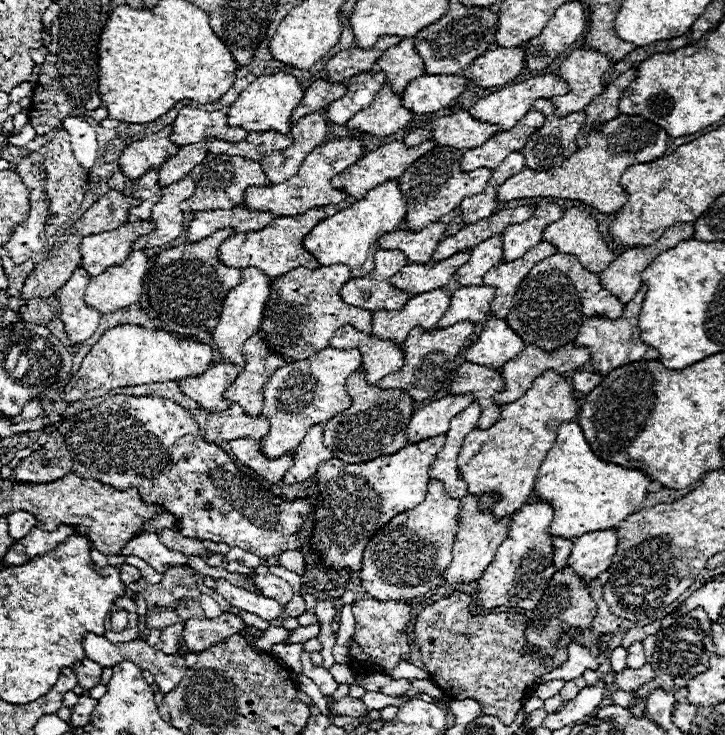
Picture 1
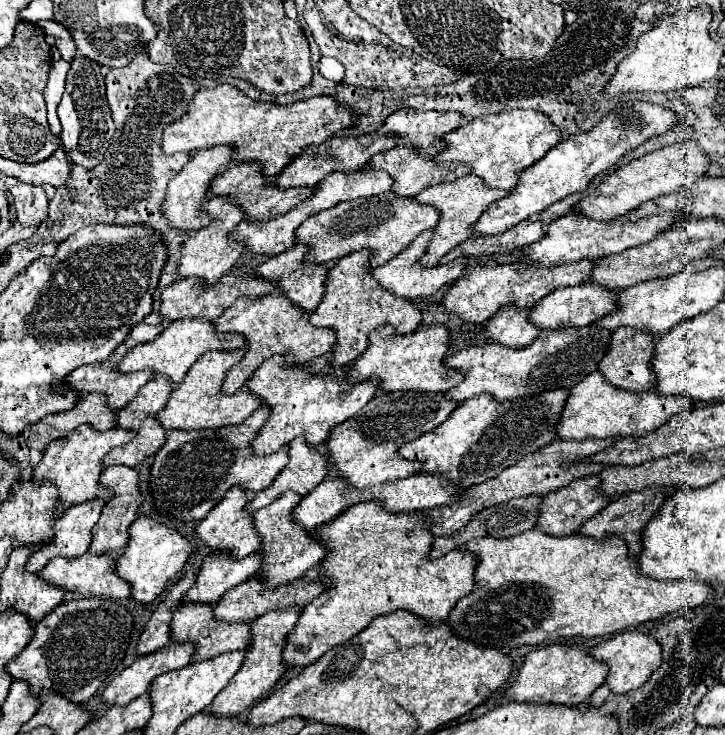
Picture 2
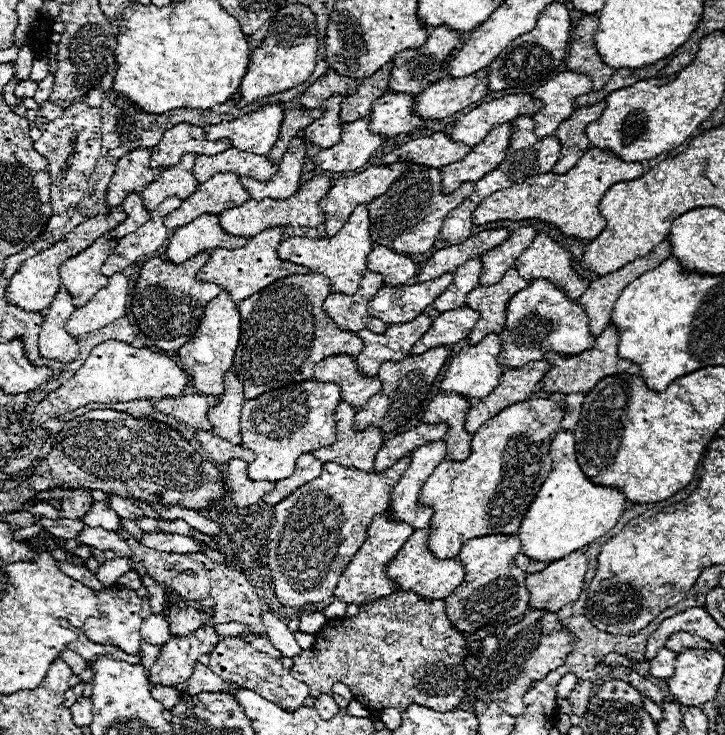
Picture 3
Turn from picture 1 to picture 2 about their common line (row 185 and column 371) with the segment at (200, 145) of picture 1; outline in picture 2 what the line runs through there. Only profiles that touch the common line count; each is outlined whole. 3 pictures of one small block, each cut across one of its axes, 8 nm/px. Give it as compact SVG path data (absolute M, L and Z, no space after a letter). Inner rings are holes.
M396 146L388 152L380 152L376 154L368 164L366 168L372 168L372 170L384 170L390 174L392 178L392 190L398 194L398 196L416 196L420 194L424 188L430 188L430 186L436 186L436 184L444 184L444 182L456 182L458 178L466 176L468 170L462 166L462 164L432 164L432 158L416 152L416 150L408 150L406 146Z

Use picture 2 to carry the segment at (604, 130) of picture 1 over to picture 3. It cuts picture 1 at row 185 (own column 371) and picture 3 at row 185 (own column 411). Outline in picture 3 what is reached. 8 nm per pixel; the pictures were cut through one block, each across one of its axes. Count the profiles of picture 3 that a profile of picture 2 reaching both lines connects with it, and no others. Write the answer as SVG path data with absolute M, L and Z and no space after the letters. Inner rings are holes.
M592 148L586 150L576 166L566 174L548 172L532 176L522 184L512 184L510 188L490 194L482 200L478 210L474 210L474 224L480 226L496 220L540 218L542 222L556 226L566 236L594 240L606 228L606 220L600 214L600 200L604 198L608 188L620 180L634 180L642 174L644 166L640 162L624 162L610 150Z

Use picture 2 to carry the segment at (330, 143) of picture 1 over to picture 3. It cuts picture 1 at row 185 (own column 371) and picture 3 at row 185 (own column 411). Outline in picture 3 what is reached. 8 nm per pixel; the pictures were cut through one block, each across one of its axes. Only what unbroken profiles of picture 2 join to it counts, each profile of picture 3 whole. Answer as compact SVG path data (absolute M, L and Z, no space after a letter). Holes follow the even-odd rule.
M314 176L312 180L308 180L306 184L302 184L298 188L296 194L292 194L288 200L272 200L272 198L264 198L264 200L248 200L242 206L230 208L226 212L220 214L220 226L234 236L246 236L252 238L272 226L306 226L306 228L316 228L318 224L324 222L324 212L320 210L318 202L328 194L328 190L332 188L332 180L326 176Z

